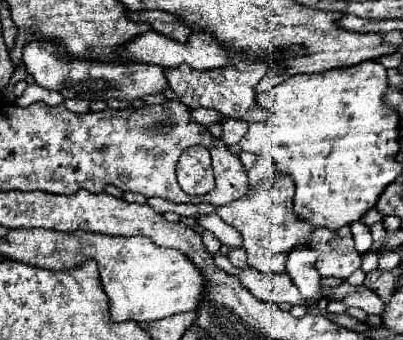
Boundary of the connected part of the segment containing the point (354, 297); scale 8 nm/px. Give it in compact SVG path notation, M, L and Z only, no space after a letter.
M346 281L332 289L332 297L342 301L344 305L348 307L358 307L362 311L366 311L368 315L382 315L384 311L384 301L374 293L370 291L368 287L354 287L354 285L348 285Z

